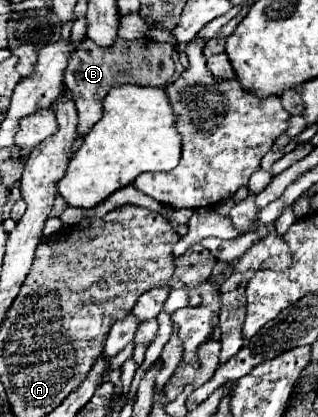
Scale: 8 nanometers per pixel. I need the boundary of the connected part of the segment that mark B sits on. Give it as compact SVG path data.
M88 37L82 39L80 47L70 59L66 69L66 89L72 91L74 103L78 109L78 137L84 137L94 123L102 117L102 101L112 87L120 85L140 85L140 87L166 87L168 79L174 75L174 61L172 61L174 45L158 43L152 39L138 39L138 41L124 41L116 39L114 47L102 49L92 43Z

